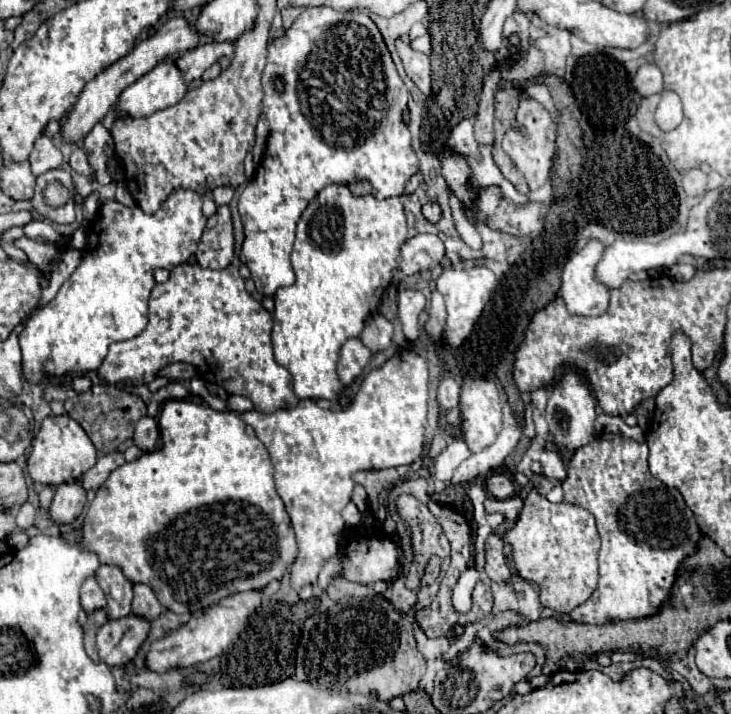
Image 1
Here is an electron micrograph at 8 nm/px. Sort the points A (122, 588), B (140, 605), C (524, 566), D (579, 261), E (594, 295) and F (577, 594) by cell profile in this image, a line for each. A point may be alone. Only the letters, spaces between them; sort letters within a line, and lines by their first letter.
A
B
C F
D E

